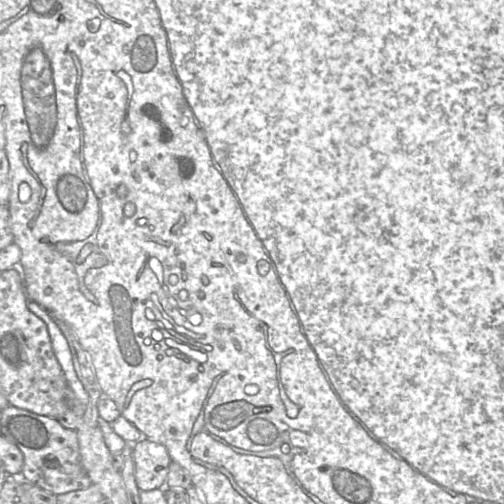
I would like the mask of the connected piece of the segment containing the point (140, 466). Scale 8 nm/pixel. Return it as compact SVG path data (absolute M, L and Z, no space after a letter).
M142 438L132 446L135 479L141 491L163 489L172 458L161 443Z

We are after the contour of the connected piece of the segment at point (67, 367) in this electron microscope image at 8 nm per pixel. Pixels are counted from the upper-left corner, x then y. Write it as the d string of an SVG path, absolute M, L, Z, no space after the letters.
M28 299L27 307L46 324L55 357L63 370L68 386L73 391L76 400L81 405L86 406L89 397L74 370L72 353L67 338L36 302Z

